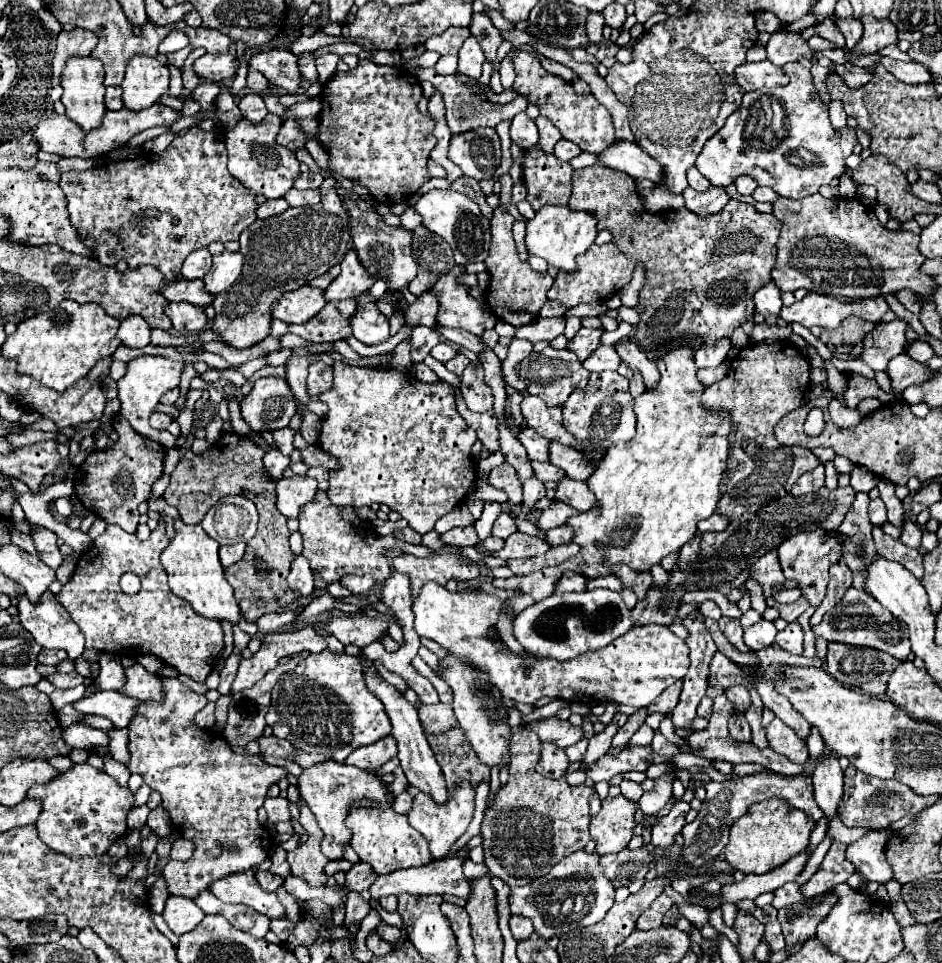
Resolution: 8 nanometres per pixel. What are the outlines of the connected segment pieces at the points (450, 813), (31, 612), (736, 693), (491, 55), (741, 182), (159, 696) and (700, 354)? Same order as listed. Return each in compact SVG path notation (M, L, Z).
M459 782L451 800L443 806L435 806L435 802L431 800L429 794L423 794L419 792L413 800L413 808L409 812L409 824L419 830L423 836L427 836L427 842L429 842L429 848L431 848L431 854L435 858L443 858L449 854L451 846L463 836L463 832L467 830L467 826L471 824L473 820L473 800L475 800L475 786L471 782Z
M51 592L43 594L43 598L37 604L31 604L27 596L19 596L17 608L19 608L19 620L21 620L23 628L35 638L37 644L41 644L43 648L51 648L51 650L65 650L69 660L75 660L83 654L85 638L83 638L79 626L73 624L67 610L59 602L55 602L55 596Z
M741 684L729 686L729 688L725 690L725 694L727 694L727 698L733 702L733 706L735 706L737 712L745 712L745 710L751 706L749 690L747 690L745 686L741 686Z
M473 14L471 20L471 34L477 38L477 42L481 44L487 62L493 66L493 70L499 70L501 62L497 58L497 48L503 42L503 38L499 38L499 30L491 24L491 18L487 14Z
M739 176L735 180L735 186L741 194L751 194L755 188L757 188L757 182L751 178L751 176Z
M133 664L125 670L127 684L123 686L123 694L139 698L143 702L163 702L163 684L157 674L147 672L141 664Z
M721 338L719 342L713 342L713 344L705 344L701 346L697 352L695 352L695 362L699 368L715 368L719 366L725 358L727 358L727 352L731 350L731 340L729 338Z

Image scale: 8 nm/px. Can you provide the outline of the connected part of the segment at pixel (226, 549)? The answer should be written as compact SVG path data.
M235 544L235 546L221 546L219 548L219 558L221 558L221 564L227 568L231 564L235 564L245 552L245 544Z

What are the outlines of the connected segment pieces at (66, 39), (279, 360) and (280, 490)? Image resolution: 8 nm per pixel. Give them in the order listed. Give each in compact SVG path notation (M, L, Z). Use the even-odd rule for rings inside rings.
M75 28L71 32L61 32L56 39L53 58L53 84L60 84L61 70L65 66L65 58L69 56L89 56L97 46L97 36L89 30Z
M281 348L279 352L273 352L269 354L265 360L267 360L267 366L283 366L287 362L287 354L291 354L289 348Z
M291 476L277 482L277 508L287 518L299 518L301 506L317 494L317 482L307 476Z

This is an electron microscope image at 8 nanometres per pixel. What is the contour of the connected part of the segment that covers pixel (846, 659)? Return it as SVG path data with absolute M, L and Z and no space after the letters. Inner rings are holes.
M829 642L825 664L827 674L831 674L837 682L881 696L885 694L887 678L891 676L891 670L899 666L899 660L879 650Z

